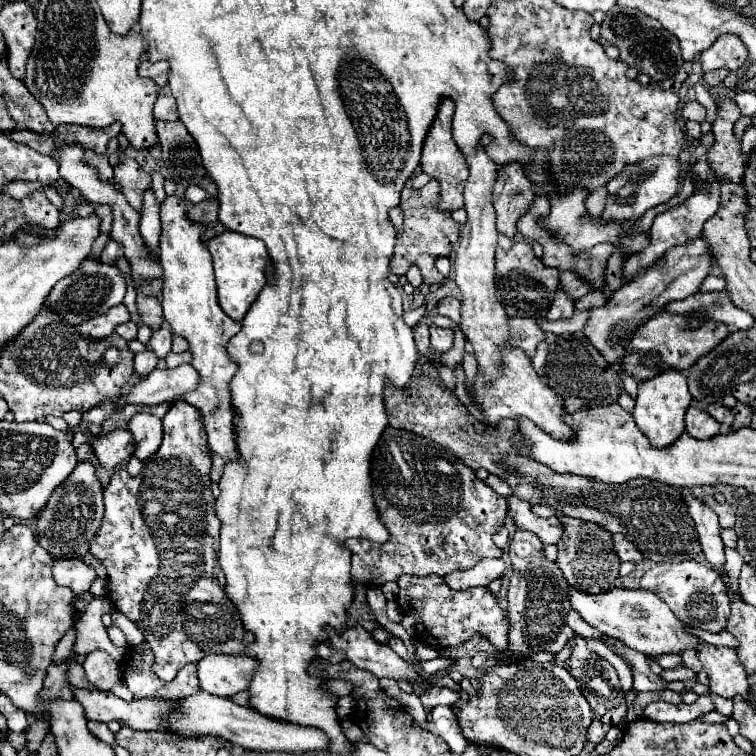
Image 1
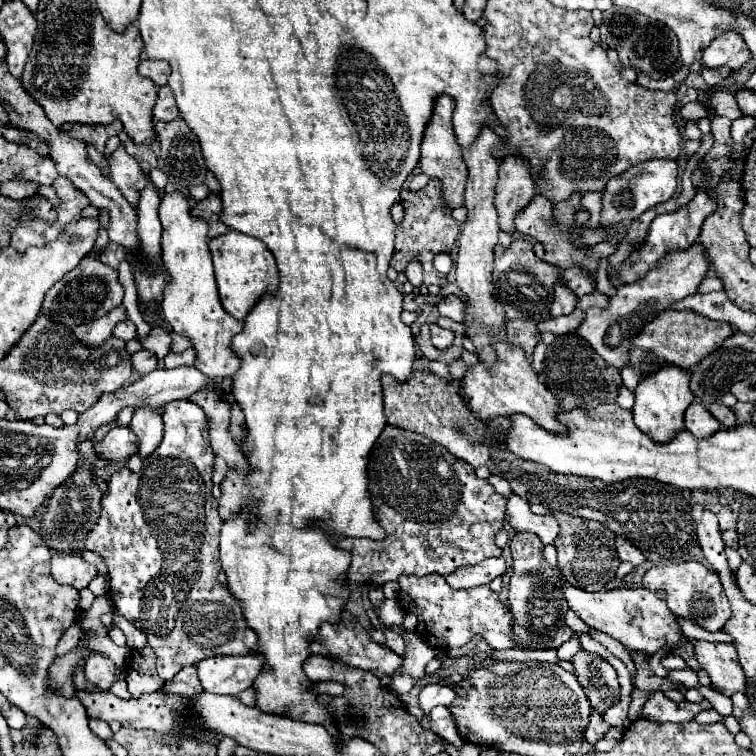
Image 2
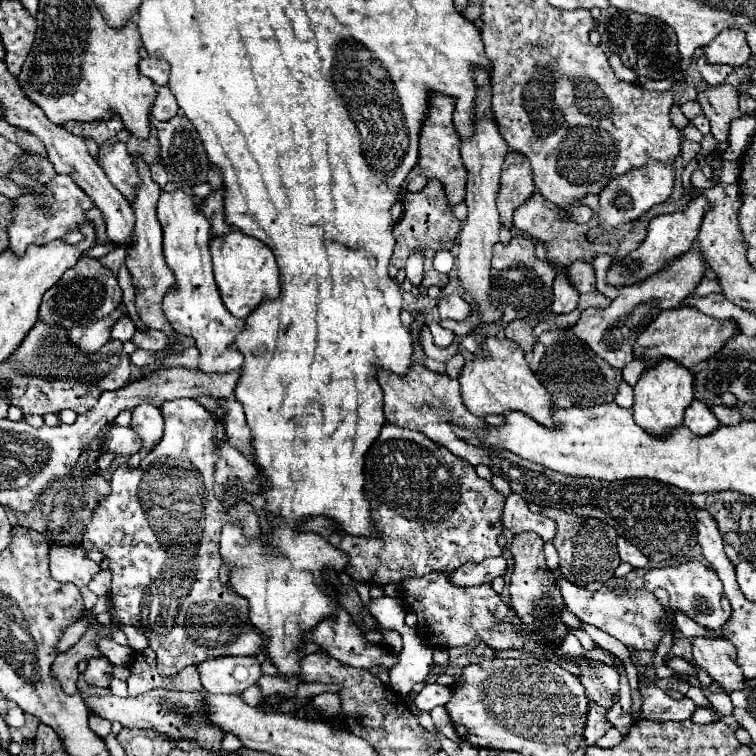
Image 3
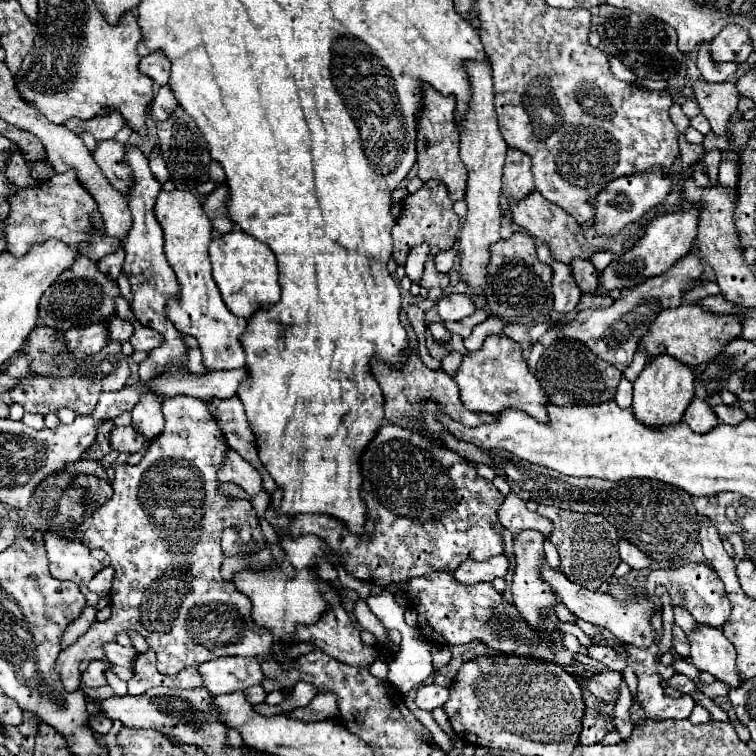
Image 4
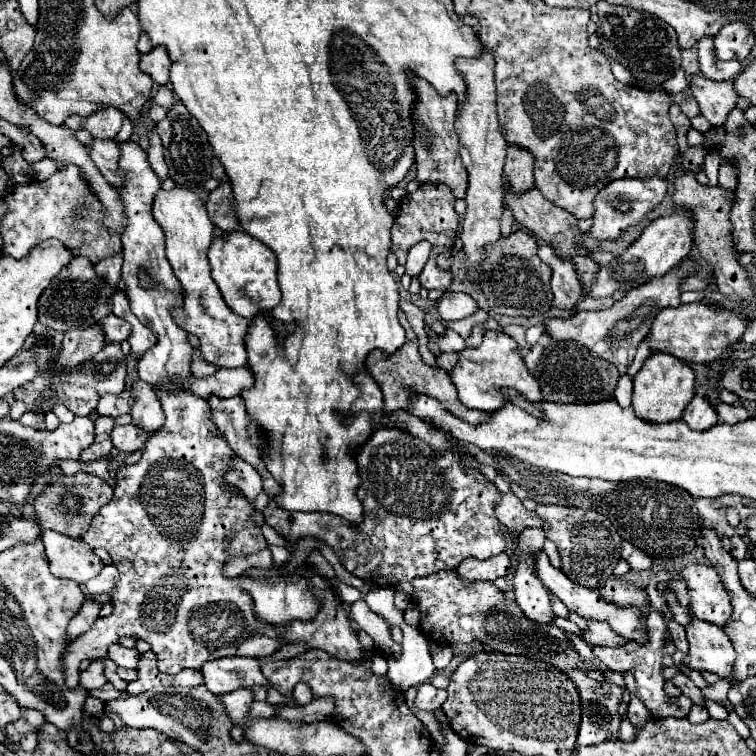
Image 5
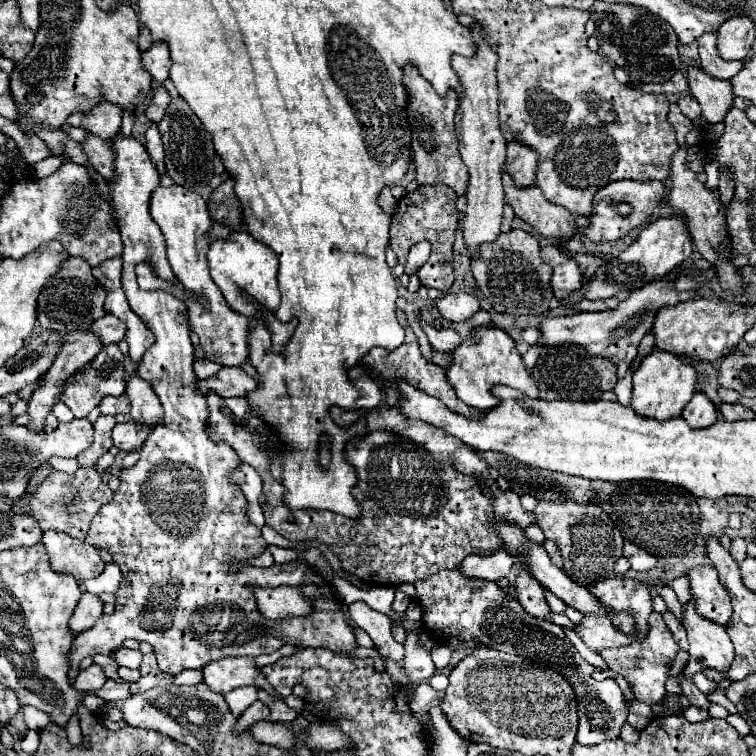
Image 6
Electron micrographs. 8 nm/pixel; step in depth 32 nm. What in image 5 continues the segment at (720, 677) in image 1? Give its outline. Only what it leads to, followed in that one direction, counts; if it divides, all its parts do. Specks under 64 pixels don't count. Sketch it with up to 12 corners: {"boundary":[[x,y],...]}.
{"boundary":[[698,620],[686,628],[692,670],[732,680],[734,648],[724,628]]}

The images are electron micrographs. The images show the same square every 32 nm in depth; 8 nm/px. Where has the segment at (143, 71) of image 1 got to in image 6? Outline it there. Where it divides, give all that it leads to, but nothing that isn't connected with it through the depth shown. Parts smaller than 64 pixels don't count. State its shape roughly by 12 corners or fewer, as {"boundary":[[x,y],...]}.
{"boundary":[[154,42],[142,64],[162,84],[172,66],[168,44]]}

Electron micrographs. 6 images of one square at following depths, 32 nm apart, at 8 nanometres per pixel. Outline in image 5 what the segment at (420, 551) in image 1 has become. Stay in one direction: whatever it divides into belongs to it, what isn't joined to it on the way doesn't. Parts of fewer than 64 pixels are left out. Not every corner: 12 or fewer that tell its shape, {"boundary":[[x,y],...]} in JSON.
{"boundary":[[398,428],[354,460],[360,524],[284,510],[376,586],[506,550],[496,486]]}

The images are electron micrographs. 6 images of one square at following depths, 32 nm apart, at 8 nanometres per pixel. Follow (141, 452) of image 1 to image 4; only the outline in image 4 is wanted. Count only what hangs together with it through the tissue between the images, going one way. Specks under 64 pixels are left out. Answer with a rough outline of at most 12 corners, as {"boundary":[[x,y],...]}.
{"boundary":[[142,390],[132,426],[152,440],[164,430],[156,394]]}

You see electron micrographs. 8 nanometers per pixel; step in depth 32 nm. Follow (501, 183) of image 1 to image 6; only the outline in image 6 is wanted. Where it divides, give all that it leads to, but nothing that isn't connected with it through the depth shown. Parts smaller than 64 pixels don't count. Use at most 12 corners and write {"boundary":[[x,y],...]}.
{"boundary":[[508,142],[506,168],[518,186],[532,186],[534,148]]}

